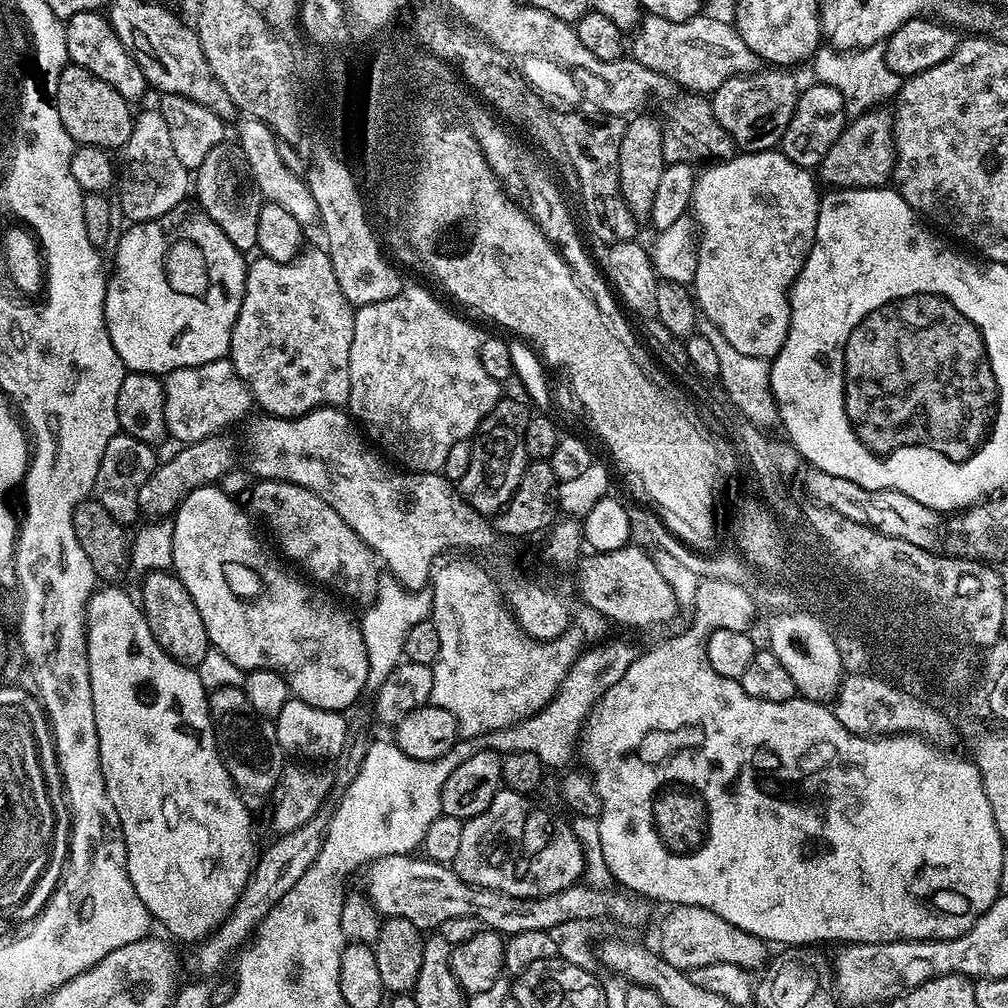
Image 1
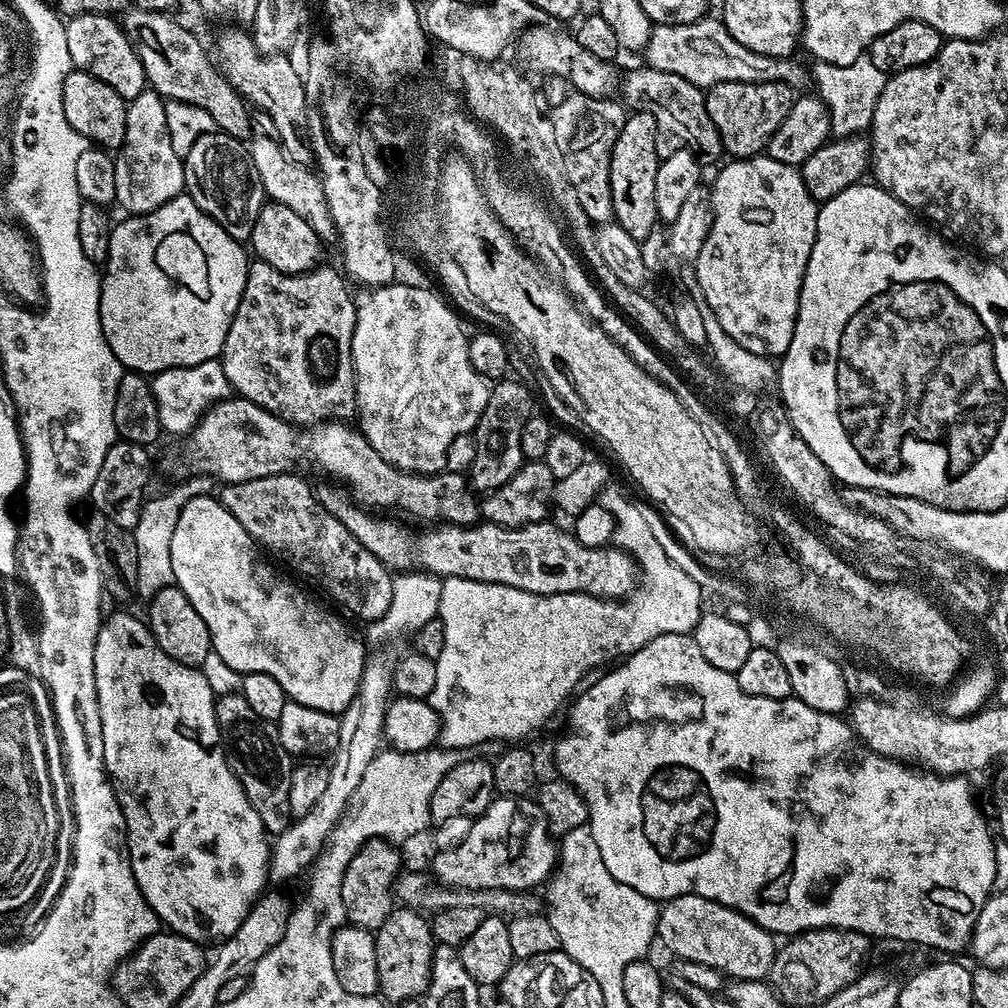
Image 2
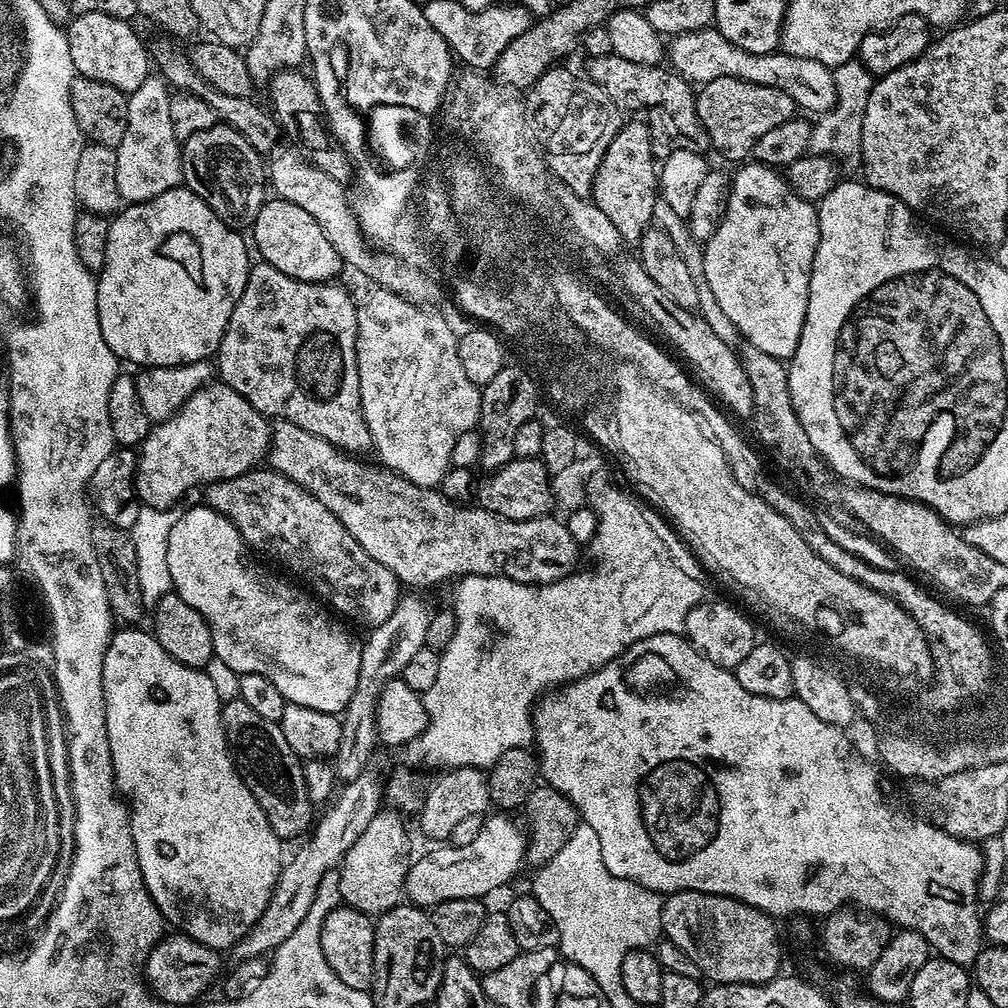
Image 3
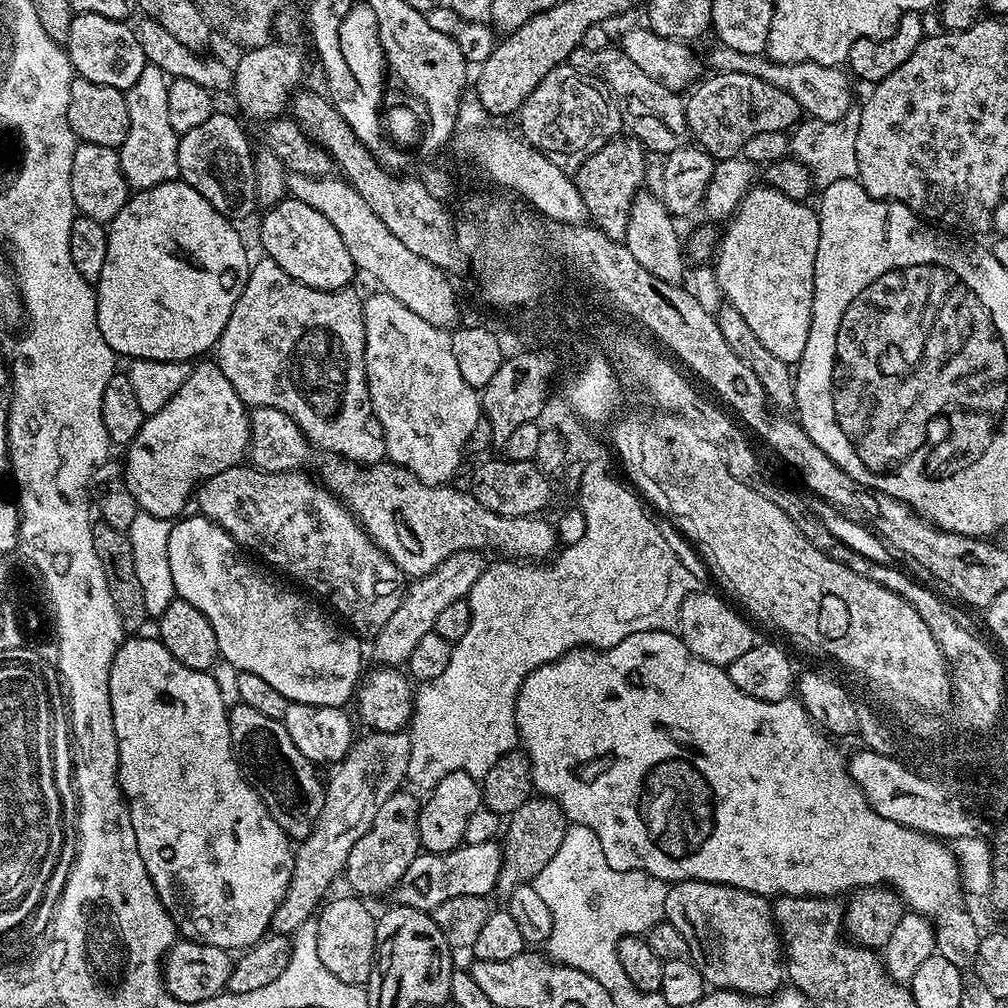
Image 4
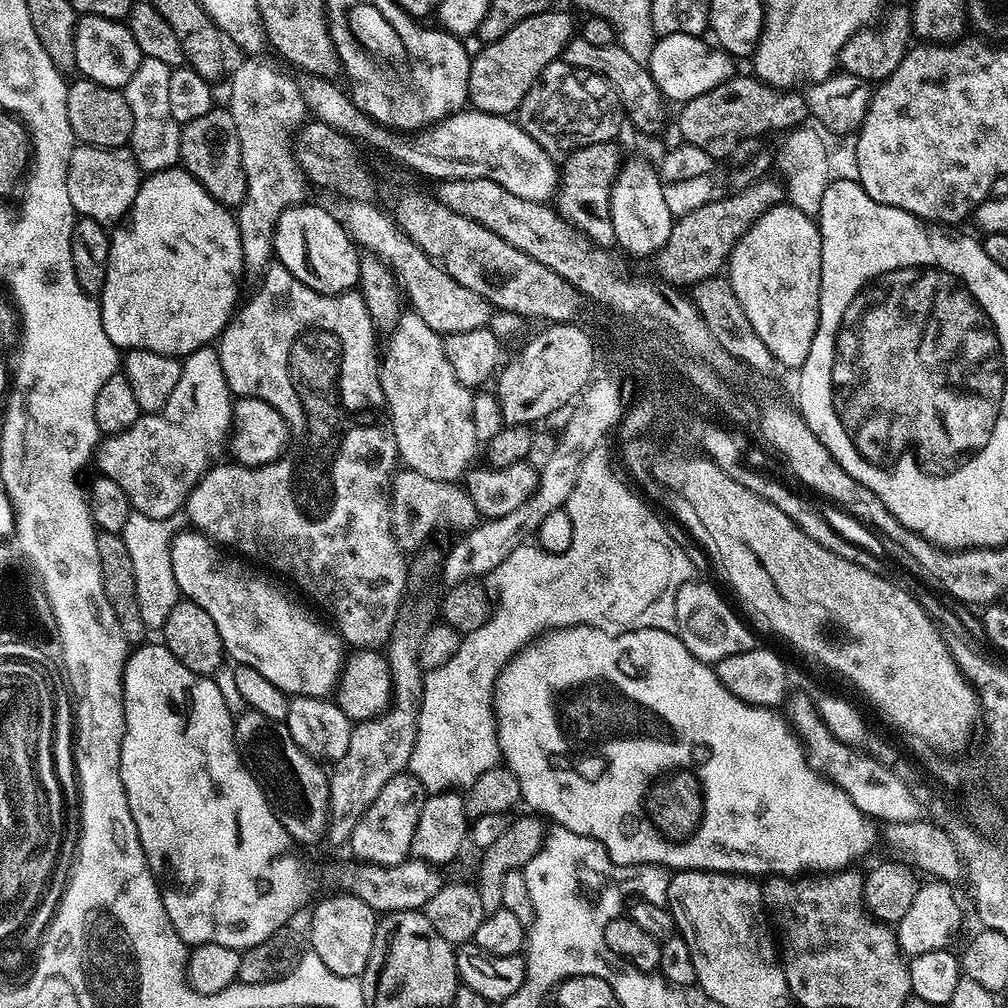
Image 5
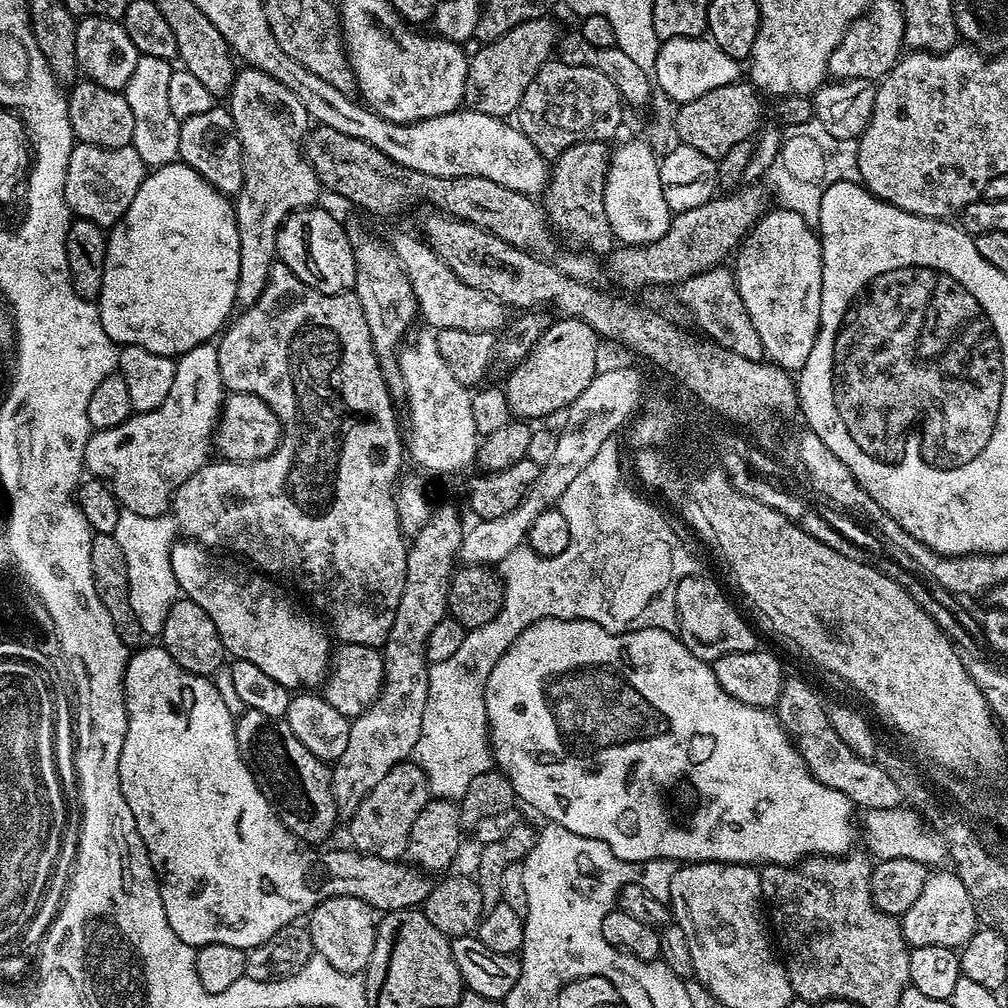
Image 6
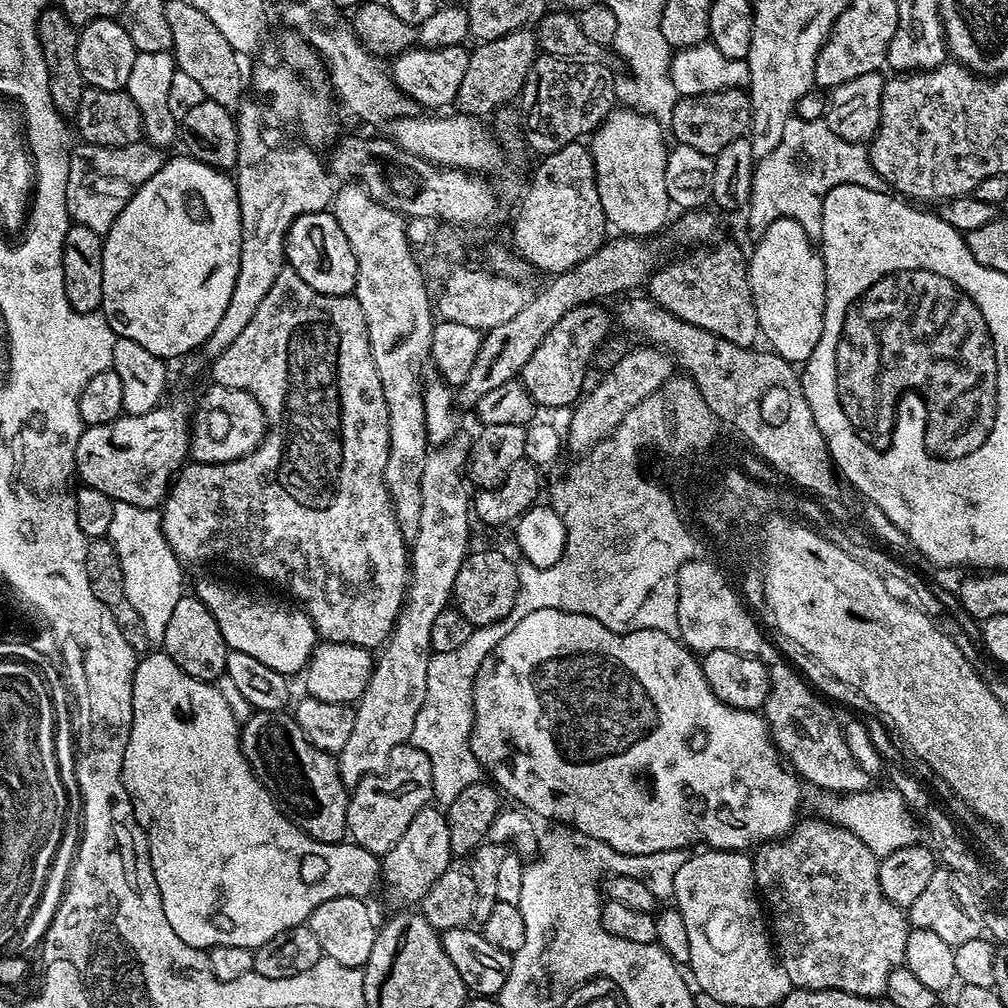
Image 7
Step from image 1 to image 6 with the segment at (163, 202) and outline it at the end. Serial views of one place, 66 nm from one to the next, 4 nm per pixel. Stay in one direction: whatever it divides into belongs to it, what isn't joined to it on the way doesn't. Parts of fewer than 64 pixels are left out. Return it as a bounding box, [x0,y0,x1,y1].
[122,54,181,168]

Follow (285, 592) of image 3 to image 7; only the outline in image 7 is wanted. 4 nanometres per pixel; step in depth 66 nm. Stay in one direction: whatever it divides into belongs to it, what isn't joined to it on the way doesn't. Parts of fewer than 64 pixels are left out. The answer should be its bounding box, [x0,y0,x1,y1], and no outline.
[194,580,318,678]

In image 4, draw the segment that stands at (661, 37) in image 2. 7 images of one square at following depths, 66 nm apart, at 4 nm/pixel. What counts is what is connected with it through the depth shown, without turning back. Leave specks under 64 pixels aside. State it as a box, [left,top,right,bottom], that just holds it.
[708,46,853,124]

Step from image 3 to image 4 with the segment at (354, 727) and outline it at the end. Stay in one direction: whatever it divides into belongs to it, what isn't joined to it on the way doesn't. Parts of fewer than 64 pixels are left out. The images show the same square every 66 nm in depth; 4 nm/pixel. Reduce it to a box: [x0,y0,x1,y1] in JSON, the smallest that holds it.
[372,550,486,666]

